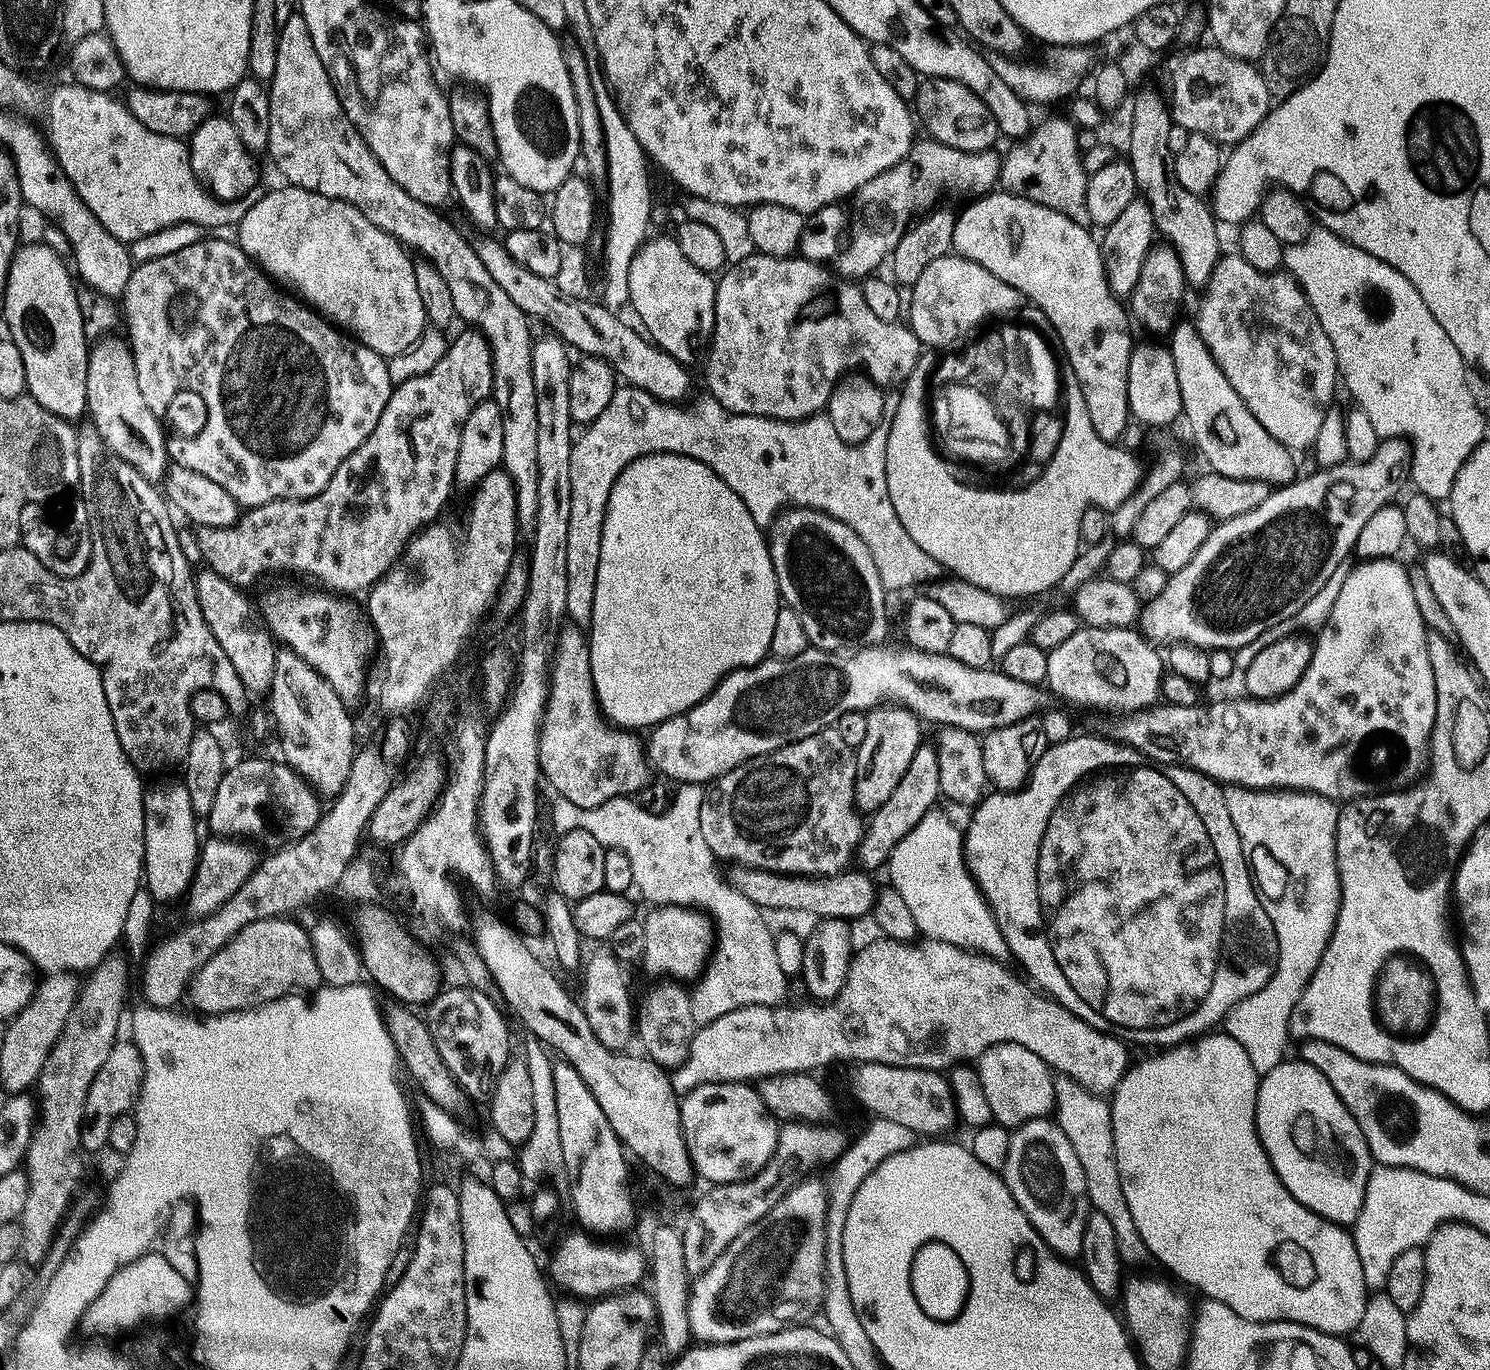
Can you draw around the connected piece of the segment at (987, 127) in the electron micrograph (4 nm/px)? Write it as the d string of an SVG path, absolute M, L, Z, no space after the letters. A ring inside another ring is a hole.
M925 79L914 101L914 108L923 129L925 126L927 135L937 144L963 152L987 152L995 149L996 140L1001 139L1000 128L988 114L985 104L970 89L953 80Z

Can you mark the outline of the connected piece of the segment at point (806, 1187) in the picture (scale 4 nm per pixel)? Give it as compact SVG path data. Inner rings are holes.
M805 1178L800 1181L796 1187L791 1188L784 1196L782 1202L778 1202L778 1206L774 1206L774 1210L770 1210L770 1214L762 1223L750 1226L750 1230L746 1230L746 1234L742 1234L733 1244L726 1250L726 1254L722 1254L722 1258L718 1258L718 1262L714 1262L714 1266L710 1266L710 1270L706 1270L700 1276L695 1277L694 1283L691 1285L691 1296L689 1298L689 1318L692 1327L693 1339L704 1346L714 1345L732 1345L749 1340L750 1338L758 1338L759 1336L773 1336L775 1332L785 1332L790 1326L804 1326L809 1323L808 1320L812 1315L819 1313L824 1307L824 1275L826 1274L826 1214L828 1213L828 1185L822 1179L812 1180L816 1178Z

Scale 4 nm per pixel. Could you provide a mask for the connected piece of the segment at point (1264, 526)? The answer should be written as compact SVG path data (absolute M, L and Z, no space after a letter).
M1407 439L1386 440L1381 443L1378 454L1374 454L1374 458L1370 462L1365 464L1345 462L1333 468L1316 470L1313 476L1308 476L1305 480L1300 478L1287 486L1277 487L1272 496L1266 498L1266 502L1262 502L1262 506L1258 506L1258 510L1254 510L1250 514L1242 514L1242 518L1223 521L1219 526L1213 527L1206 546L1202 546L1202 550L1198 550L1198 554L1194 554L1194 562L1190 562L1190 566L1186 566L1186 570L1182 570L1177 576L1171 577L1166 586L1166 591L1159 598L1154 598L1154 602L1150 602L1143 609L1138 623L1139 631L1144 639L1151 640L1157 646L1188 644L1192 648L1202 648L1209 654L1216 651L1234 654L1240 648L1263 641L1265 639L1263 636L1267 632L1274 631L1279 624L1284 624L1287 620L1288 623L1295 621L1297 614L1322 591L1322 586L1326 586L1331 575L1334 574L1335 570L1338 570L1338 566L1355 553L1358 538L1362 536L1362 530L1366 528L1371 518L1378 514L1378 510L1389 507L1395 501L1393 500L1394 496L1399 494L1404 480L1406 484L1411 471L1412 450L1409 441Z

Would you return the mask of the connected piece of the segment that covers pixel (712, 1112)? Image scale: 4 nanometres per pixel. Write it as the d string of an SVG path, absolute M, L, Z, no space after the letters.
M707 1084L680 1100L681 1130L695 1175L712 1186L741 1184L752 1180L768 1165L778 1150L781 1125L763 1104L759 1091L748 1084Z

